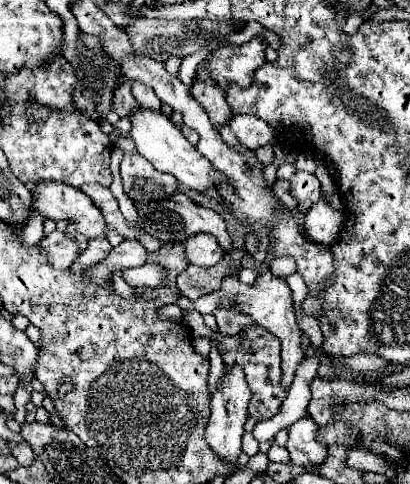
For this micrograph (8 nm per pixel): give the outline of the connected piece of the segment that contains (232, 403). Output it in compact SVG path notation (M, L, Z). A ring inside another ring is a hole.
M230 367L228 375L220 377L220 385L218 391L214 393L212 401L210 401L210 419L206 425L206 441L210 445L210 449L226 463L236 467L236 461L242 453L242 435L244 435L244 423L248 419L248 401L250 401L250 389L244 381L244 371L240 367Z

